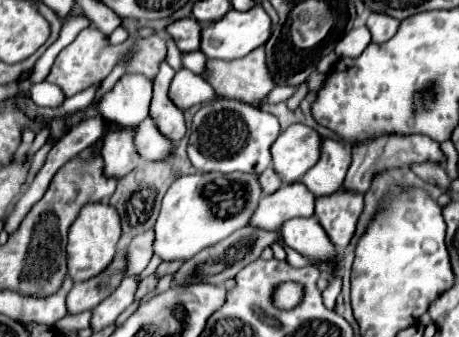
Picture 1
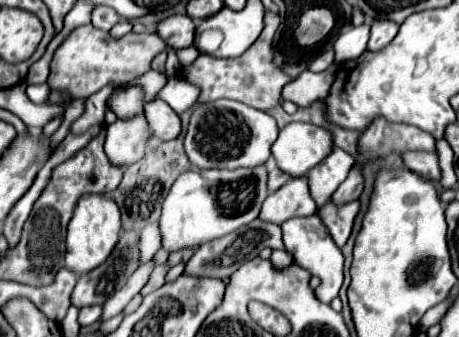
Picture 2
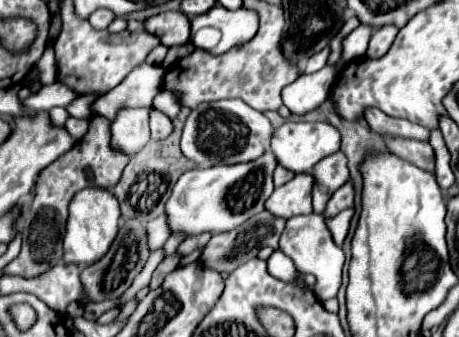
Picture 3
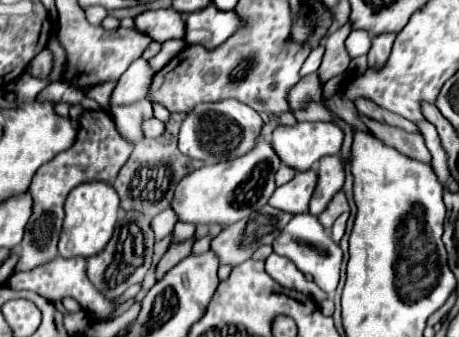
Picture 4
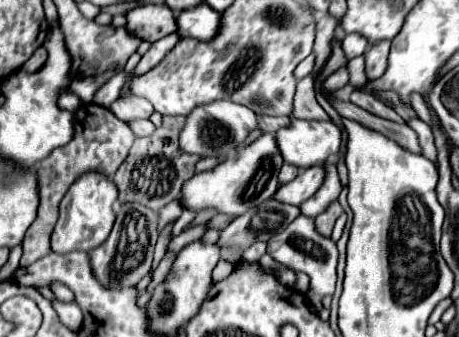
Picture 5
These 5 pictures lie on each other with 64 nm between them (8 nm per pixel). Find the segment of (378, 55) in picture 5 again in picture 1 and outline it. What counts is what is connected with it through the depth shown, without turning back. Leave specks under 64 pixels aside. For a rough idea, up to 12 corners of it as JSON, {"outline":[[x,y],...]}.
{"outline":[[370,12],[366,26],[372,42],[390,40],[398,20]]}

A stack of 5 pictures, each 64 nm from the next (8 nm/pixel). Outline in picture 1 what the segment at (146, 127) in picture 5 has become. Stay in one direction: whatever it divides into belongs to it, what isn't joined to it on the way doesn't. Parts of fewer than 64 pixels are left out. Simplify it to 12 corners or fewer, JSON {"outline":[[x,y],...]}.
{"outline":[[166,62],[154,78],[150,116],[164,136],[180,142],[184,112],[168,98],[176,72]]}

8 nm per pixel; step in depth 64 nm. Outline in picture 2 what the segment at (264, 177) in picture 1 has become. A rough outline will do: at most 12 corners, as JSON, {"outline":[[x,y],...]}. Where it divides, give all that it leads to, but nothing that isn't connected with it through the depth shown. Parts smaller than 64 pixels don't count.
{"outline":[[268,168],[268,192],[276,192],[290,178],[278,170]]}

